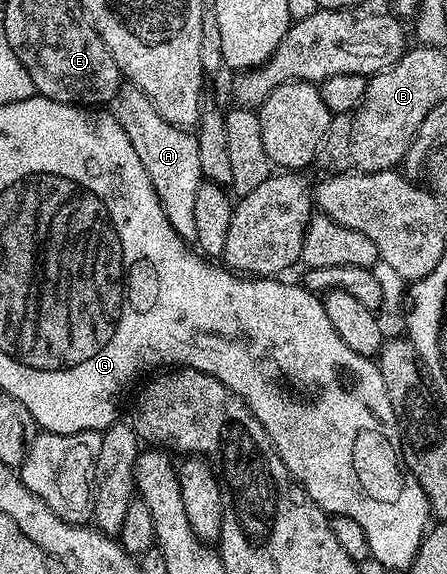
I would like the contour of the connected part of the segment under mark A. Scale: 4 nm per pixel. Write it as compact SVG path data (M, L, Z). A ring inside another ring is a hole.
M129 84L119 89L118 97L112 103L112 113L120 128L128 132L128 140L132 140L132 148L136 148L140 164L144 164L144 172L148 172L152 188L156 188L160 208L164 208L164 216L168 216L168 224L176 228L181 238L193 240L196 236L196 192L204 181L200 172L197 137L185 129L170 126L168 120L156 112L152 100Z

